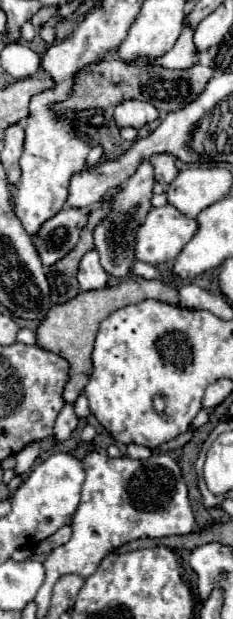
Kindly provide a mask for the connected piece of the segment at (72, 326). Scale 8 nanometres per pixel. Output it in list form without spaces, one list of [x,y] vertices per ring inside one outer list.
[[[132,276],[128,280],[122,280],[118,286],[80,292],[76,298],[72,298],[64,304],[56,304],[48,310],[46,318],[36,328],[36,344],[48,352],[60,354],[70,364],[70,372],[68,372],[70,378],[68,378],[68,382],[64,386],[64,394],[62,394],[64,402],[72,404],[84,390],[86,378],[90,378],[90,354],[92,354],[92,346],[94,346],[94,338],[96,338],[100,322],[106,316],[110,316],[114,310],[124,308],[128,304],[138,304],[148,298],[154,298],[154,300],[166,302],[166,304],[178,304],[178,290],[172,286],[166,286],[160,280],[144,280],[144,278]]]

